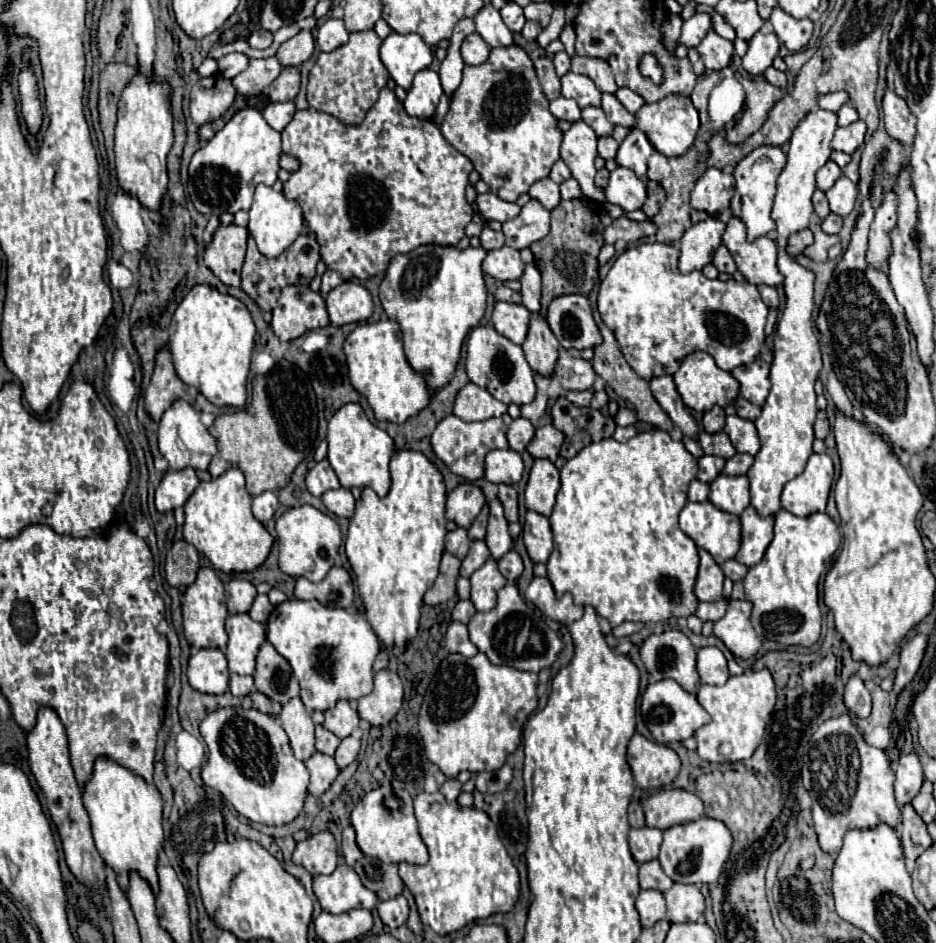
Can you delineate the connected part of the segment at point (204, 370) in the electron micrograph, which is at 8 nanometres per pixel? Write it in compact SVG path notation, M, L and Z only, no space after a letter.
M194 285L174 311L168 349L176 373L186 385L196 387L218 407L244 407L254 337L256 327L242 301L218 293L216 287Z

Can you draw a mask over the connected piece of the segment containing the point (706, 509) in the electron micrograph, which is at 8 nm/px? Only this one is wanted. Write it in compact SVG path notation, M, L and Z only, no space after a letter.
M710 501L686 503L680 513L680 529L698 549L706 549L718 565L734 559L740 549L742 535L738 515L720 511Z

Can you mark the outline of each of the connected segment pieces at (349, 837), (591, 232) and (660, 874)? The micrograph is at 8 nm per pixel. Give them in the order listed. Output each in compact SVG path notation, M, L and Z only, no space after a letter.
M346 827L344 833L342 833L342 855L344 855L344 859L346 859L348 865L354 865L362 857L362 851L356 845L354 829L352 827Z
M572 199L560 201L560 205L552 211L552 229L550 233L532 245L534 263L542 273L542 317L546 313L548 303L554 297L582 293L588 295L594 287L594 271L598 283L598 251L604 245L602 231L612 223L612 217L598 205L598 201Z
M656 859L640 865L640 887L642 889L658 889L664 893L666 889L670 889L670 885L672 885L672 879L662 871Z

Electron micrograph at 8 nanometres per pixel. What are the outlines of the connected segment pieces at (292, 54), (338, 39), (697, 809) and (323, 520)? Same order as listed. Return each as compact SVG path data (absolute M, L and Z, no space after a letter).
M302 29L302 31L296 33L292 39L284 41L284 43L280 45L276 57L280 59L280 63L282 63L284 67L290 67L290 65L298 67L298 65L302 65L304 61L310 59L312 51L314 51L312 33L306 31L306 29Z
M326 19L320 27L318 27L318 37L316 43L320 47L320 51L330 53L334 49L338 49L340 45L344 45L348 41L348 31L344 27L344 21L340 19Z
M662 789L648 797L644 803L646 825L656 829L670 829L670 825L680 825L682 821L696 821L704 815L704 805L700 797L684 789Z
M302 505L284 511L276 519L276 533L278 533L278 565L290 577L306 577L308 581L322 581L324 575L334 565L338 549L342 545L342 533L338 523L328 517L326 513L314 509L312 505Z

